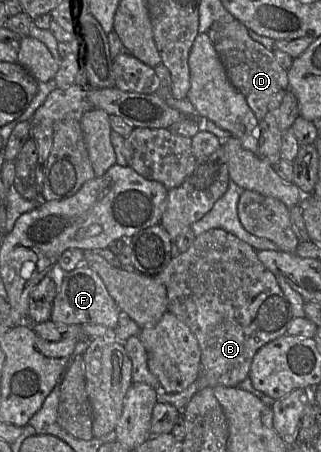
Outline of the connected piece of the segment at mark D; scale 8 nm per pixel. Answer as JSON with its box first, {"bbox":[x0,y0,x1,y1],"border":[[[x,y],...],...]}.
{"bbox":[207,19,289,122],"border":[[[236,19],[233,22],[214,22],[207,34],[225,68],[229,81],[245,97],[258,122],[263,120],[269,112],[275,112],[277,118],[280,104],[289,90],[289,79],[288,71],[277,62],[274,51],[268,50],[261,43],[253,40],[248,28]]]}

